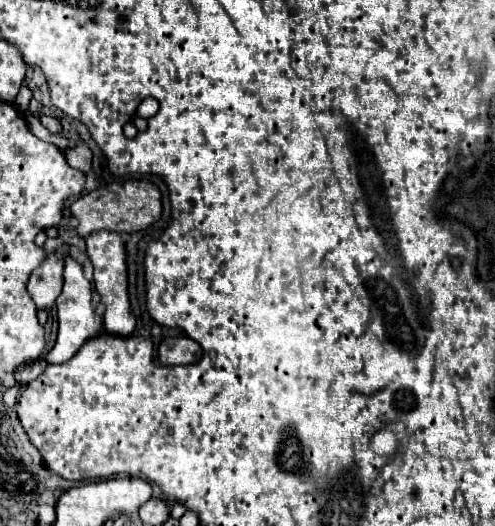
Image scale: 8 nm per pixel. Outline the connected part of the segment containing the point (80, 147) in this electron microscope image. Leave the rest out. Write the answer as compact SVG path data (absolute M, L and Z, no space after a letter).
M79 142L75 148L65 150L65 158L67 158L69 166L81 170L83 174L87 174L91 170L91 150L87 148L85 142Z

